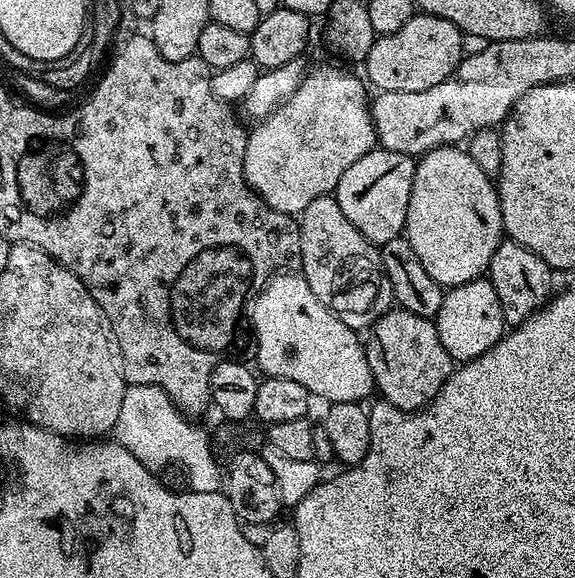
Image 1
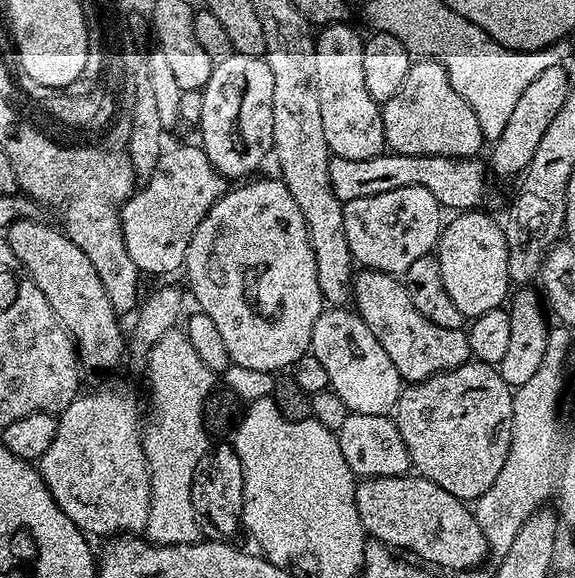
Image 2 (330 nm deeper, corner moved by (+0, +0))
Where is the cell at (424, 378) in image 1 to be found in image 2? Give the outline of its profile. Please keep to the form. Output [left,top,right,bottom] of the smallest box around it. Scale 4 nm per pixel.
[394,358,514,502]

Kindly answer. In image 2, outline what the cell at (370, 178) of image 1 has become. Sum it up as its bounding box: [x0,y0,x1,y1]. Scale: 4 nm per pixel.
[344,186,442,274]

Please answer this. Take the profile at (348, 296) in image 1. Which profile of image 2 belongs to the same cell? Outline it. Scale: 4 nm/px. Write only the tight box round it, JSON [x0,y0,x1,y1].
[350,268,473,381]

